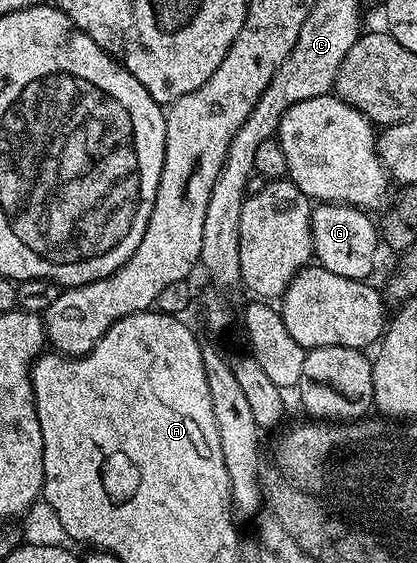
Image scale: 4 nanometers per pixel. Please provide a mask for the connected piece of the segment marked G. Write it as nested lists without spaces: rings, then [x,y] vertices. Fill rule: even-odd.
[[[318,203],[311,214],[311,234],[313,235],[313,251],[318,265],[331,274],[339,274],[352,280],[370,279],[373,263],[377,260],[377,244],[379,248],[379,228],[369,221],[368,211],[355,208],[351,204]]]

